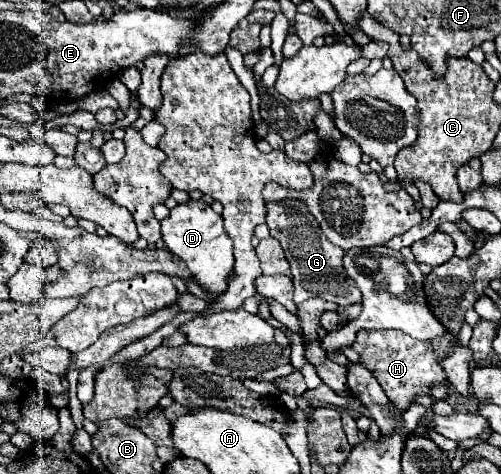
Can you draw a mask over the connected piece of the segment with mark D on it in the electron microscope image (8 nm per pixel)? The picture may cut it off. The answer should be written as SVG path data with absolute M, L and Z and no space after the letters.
M189 199L187 203L171 209L171 215L161 221L165 247L175 253L189 269L197 285L209 295L217 297L227 287L227 277L233 271L233 243L225 235L223 217L217 215L205 201Z

